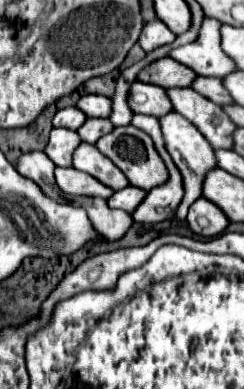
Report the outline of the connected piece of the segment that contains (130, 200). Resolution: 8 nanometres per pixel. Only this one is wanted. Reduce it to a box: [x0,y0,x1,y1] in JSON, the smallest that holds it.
[108,186,146,214]

